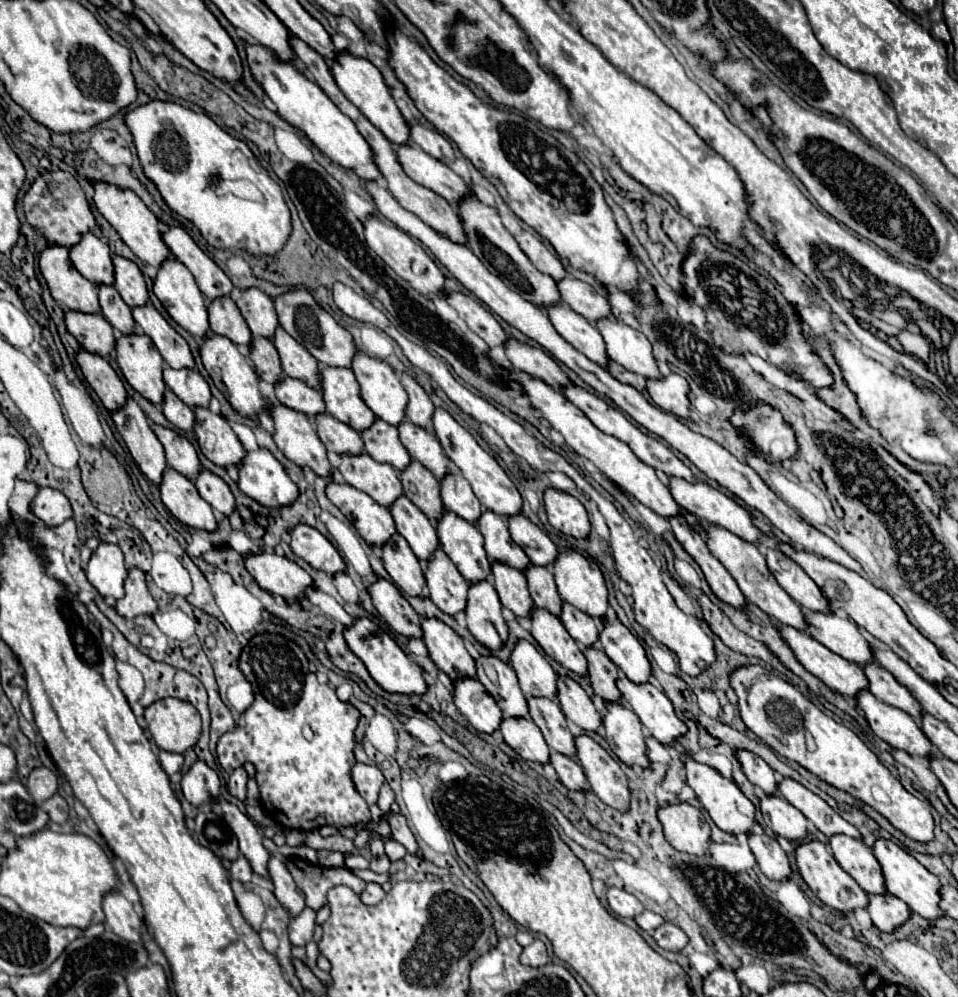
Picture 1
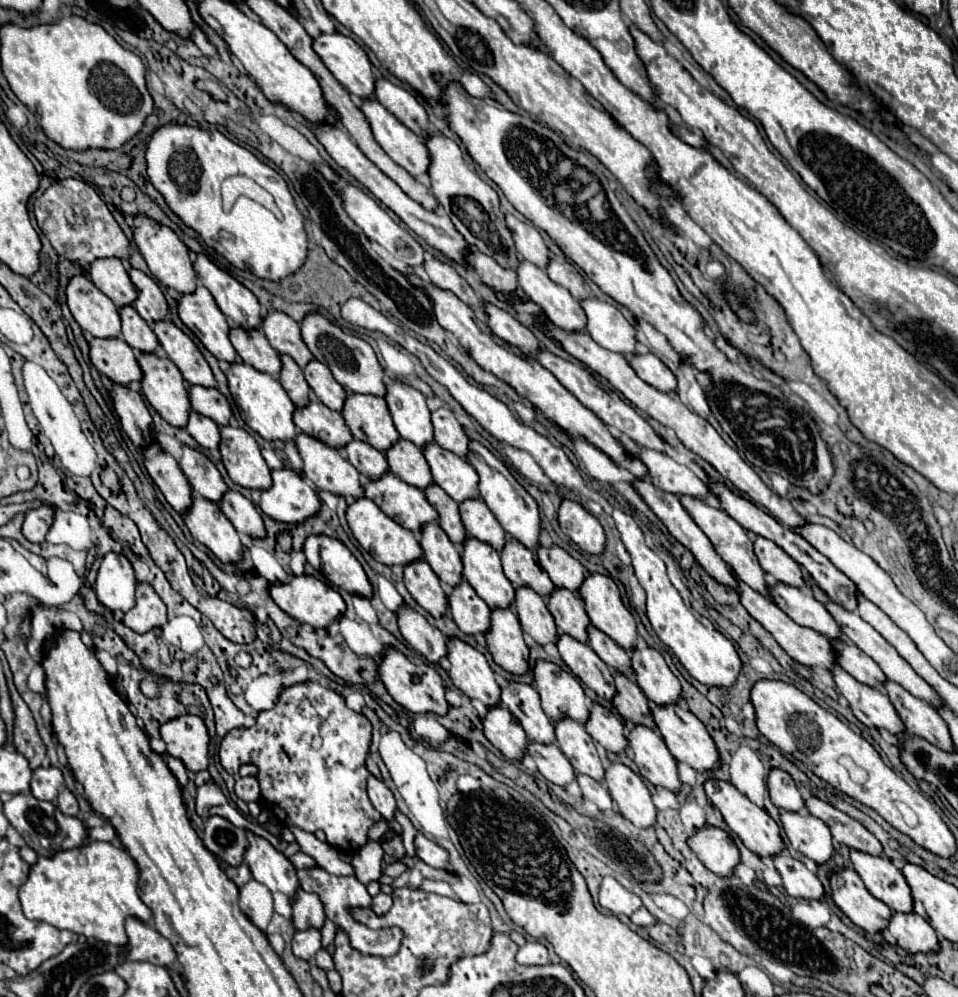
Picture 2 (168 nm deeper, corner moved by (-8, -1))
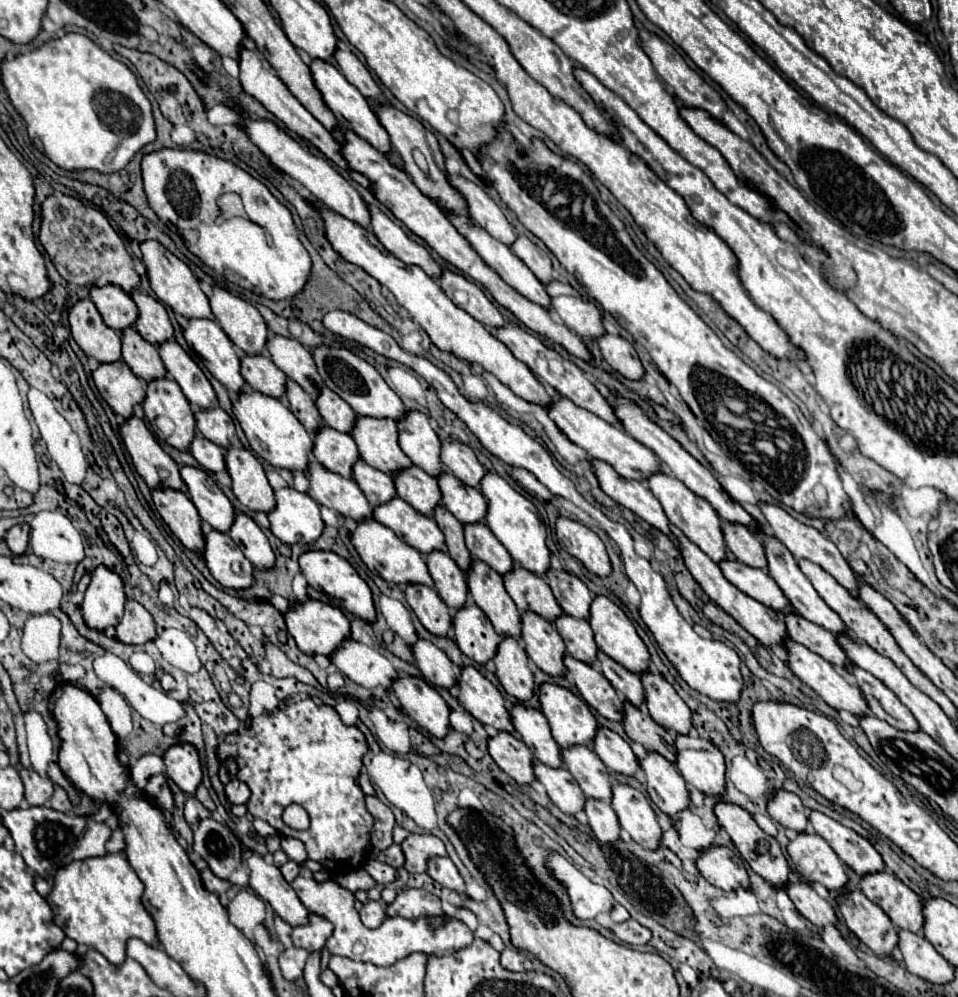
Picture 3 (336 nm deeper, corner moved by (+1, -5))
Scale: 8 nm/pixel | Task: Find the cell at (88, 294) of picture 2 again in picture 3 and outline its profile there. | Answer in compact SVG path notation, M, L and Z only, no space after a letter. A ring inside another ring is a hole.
M80 299L68 309L70 331L80 349L100 363L112 363L122 359L120 335L110 329L96 305L90 299Z

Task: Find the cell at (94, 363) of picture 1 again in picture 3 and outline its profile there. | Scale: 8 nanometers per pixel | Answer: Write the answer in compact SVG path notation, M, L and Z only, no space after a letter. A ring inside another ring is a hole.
M132 415L130 419L124 419L120 425L120 437L124 441L126 451L132 457L132 463L140 477L148 483L148 487L170 487L186 491L186 485L182 483L178 465L170 455L164 453L164 449L158 445L150 429L142 419Z

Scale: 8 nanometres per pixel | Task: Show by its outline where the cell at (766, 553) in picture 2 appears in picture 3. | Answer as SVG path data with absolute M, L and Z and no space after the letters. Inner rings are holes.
M722 521L722 527L726 547L734 557L738 557L738 561L756 569L766 569L766 553L762 553L762 541L758 541L758 537L750 533L750 529L728 521Z

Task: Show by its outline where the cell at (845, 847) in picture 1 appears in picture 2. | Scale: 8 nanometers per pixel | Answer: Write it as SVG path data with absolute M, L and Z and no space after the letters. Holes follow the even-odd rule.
M851 851L851 863L873 897L881 899L897 913L913 911L911 887L887 857L871 857L867 853Z

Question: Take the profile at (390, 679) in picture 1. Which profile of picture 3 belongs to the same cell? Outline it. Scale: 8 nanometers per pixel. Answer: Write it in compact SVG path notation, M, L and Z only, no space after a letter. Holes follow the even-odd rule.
M402 675L392 681L392 691L398 697L402 711L408 713L420 727L434 737L444 737L450 729L448 705L442 695L422 677Z

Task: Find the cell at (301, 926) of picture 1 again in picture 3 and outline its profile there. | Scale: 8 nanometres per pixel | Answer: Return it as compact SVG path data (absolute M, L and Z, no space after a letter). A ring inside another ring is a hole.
M298 947L284 949L282 955L280 955L280 969L282 969L284 979L294 981L294 979L302 977L302 971L304 971L304 963L306 963L306 959L308 959L306 949L298 949Z

